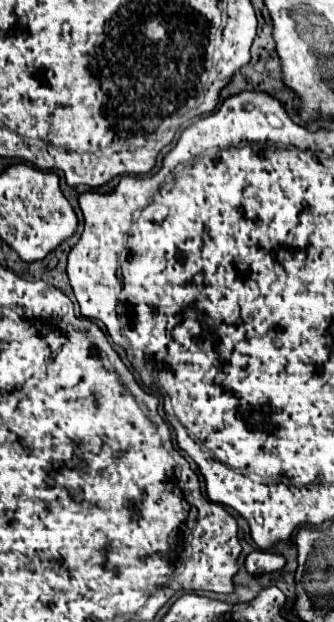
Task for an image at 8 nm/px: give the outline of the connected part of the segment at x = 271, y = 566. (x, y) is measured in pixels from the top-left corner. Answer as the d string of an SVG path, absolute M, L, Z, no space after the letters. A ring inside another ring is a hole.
M253 551L247 555L245 559L245 569L247 573L255 573L255 571L277 571L285 565L285 559L277 553L269 553L269 551Z

